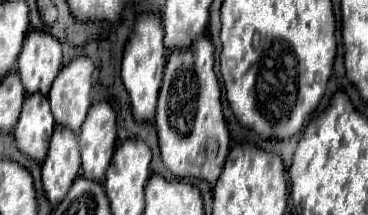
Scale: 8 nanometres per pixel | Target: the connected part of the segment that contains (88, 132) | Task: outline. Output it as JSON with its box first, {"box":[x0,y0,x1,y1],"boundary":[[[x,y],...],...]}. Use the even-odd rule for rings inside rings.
{"box":[78,102,116,180],"boundary":[[[108,102],[90,108],[86,124],[78,134],[82,150],[82,172],[92,180],[104,180],[106,168],[116,148],[116,112]]]}

